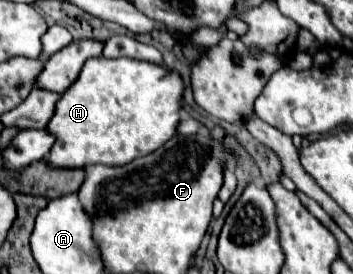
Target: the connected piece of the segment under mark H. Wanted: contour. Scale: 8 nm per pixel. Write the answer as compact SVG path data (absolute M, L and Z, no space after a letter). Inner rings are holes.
M89 58L79 74L79 78L61 94L55 114L49 120L47 128L55 138L53 150L49 152L49 162L53 166L89 166L89 164L105 164L105 166L121 166L129 164L139 156L145 156L157 148L161 148L173 134L179 124L179 108L183 96L183 80L177 72L171 72L163 66L131 60L131 58Z

